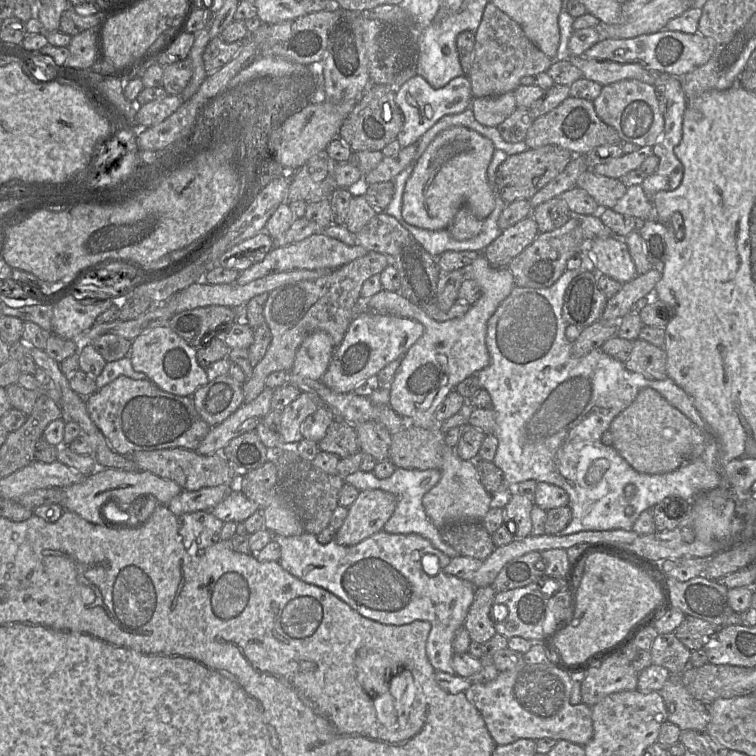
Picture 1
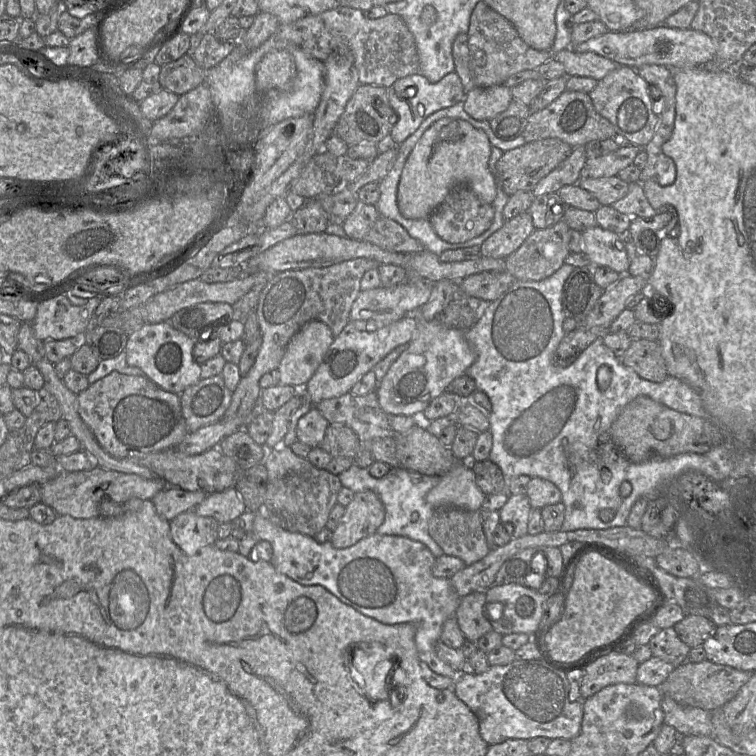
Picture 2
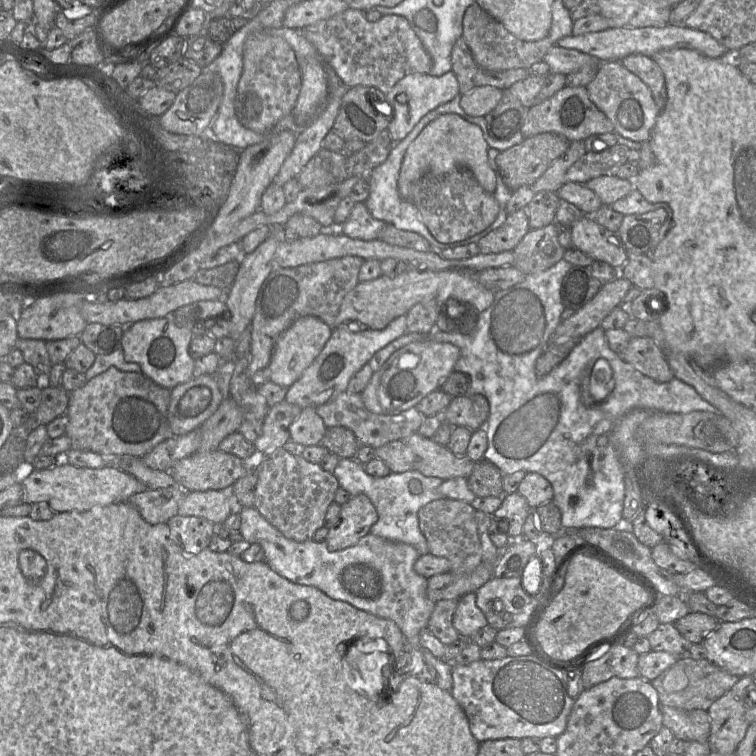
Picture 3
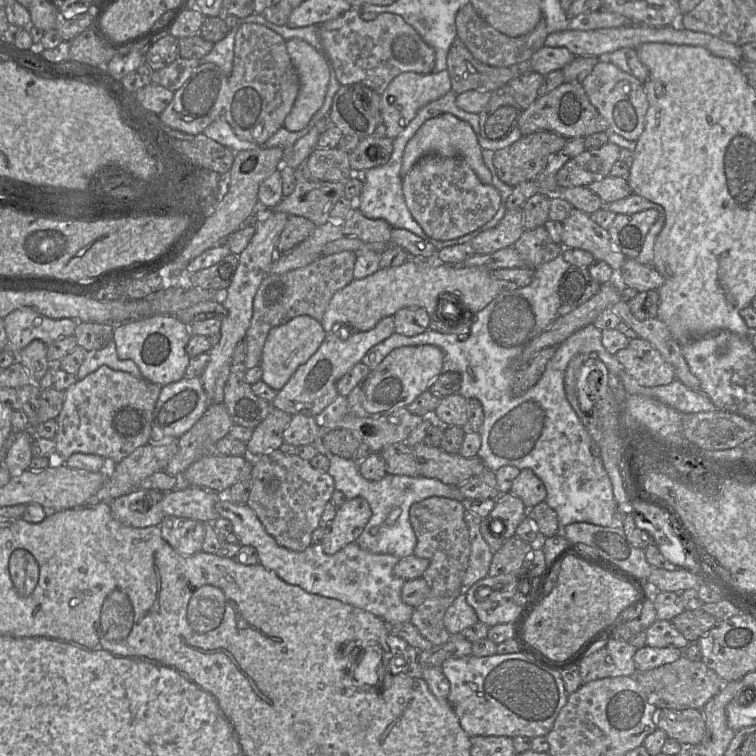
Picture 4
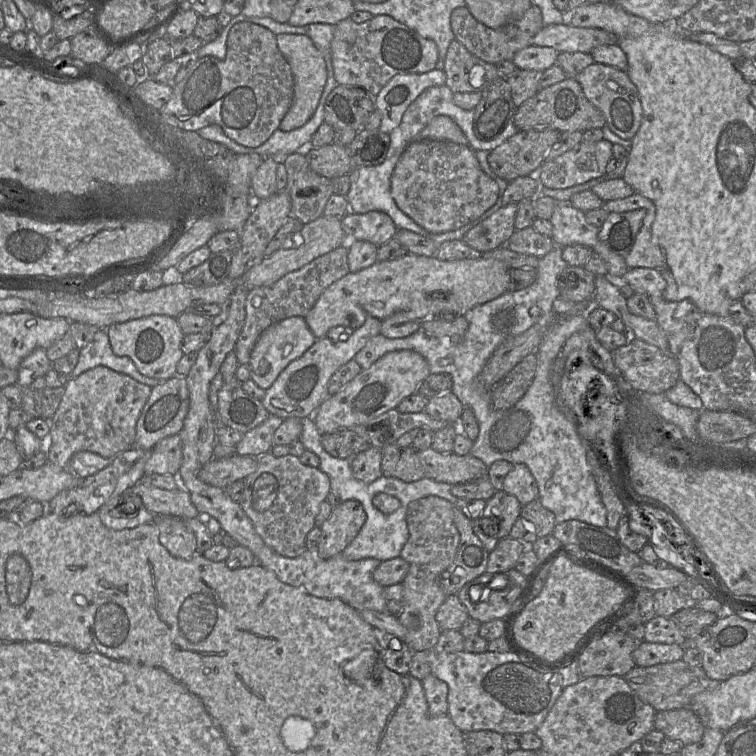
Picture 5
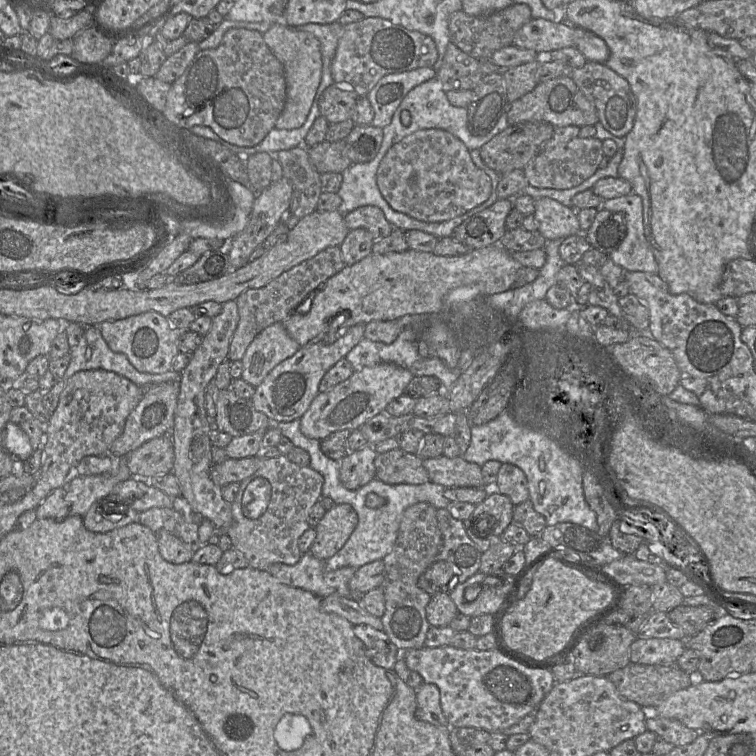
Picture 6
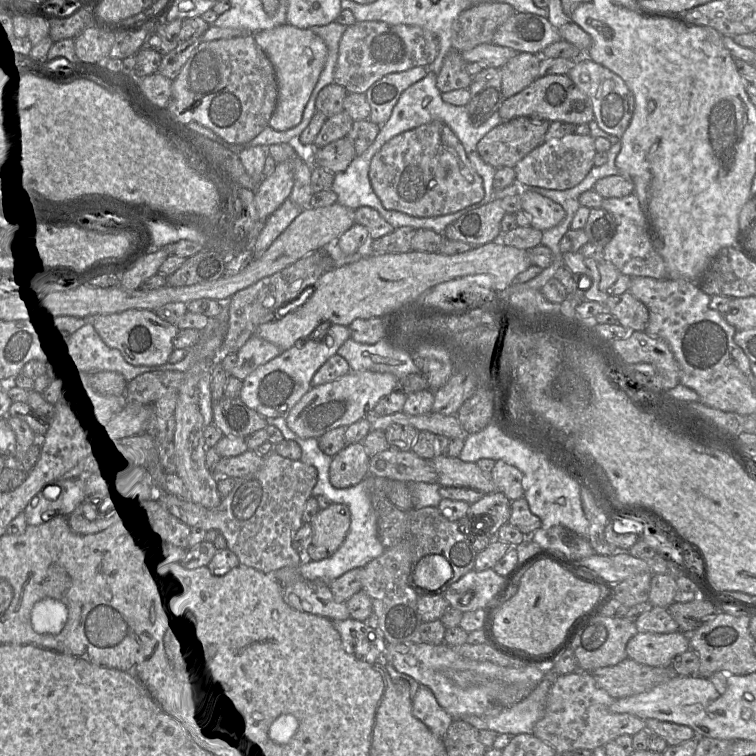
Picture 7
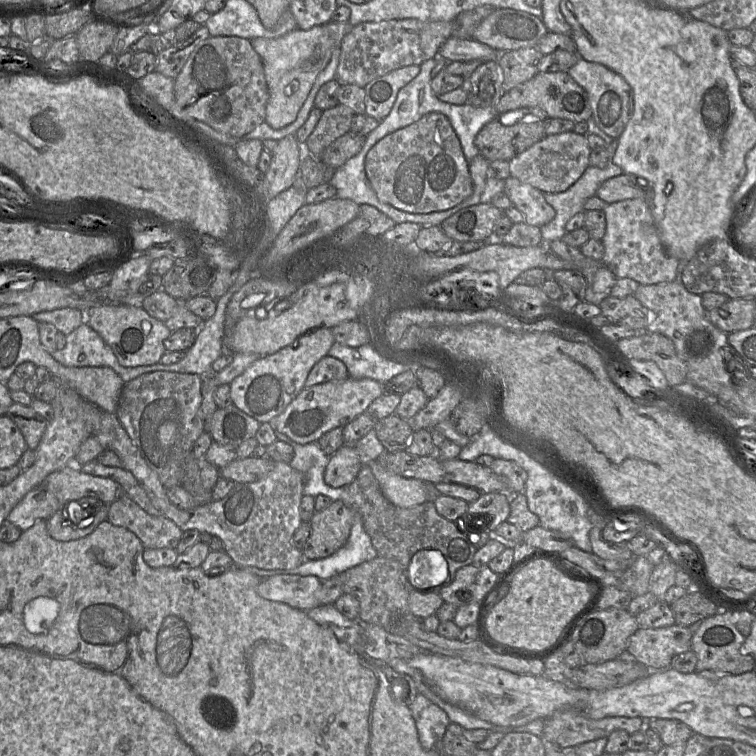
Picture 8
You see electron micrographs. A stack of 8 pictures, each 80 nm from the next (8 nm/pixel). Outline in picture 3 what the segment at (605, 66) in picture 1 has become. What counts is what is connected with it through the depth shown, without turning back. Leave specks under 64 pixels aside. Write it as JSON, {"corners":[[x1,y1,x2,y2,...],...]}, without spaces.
{"corners":[[557,45,547,51,543,61,549,65,551,73,564,75,577,72,582,68,597,68,598,70,602,63,598,58,587,53]]}

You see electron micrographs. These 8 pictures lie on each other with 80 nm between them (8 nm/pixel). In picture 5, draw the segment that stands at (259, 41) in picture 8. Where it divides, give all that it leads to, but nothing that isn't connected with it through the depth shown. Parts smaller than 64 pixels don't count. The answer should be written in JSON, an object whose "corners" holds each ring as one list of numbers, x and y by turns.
{"corners":[[278,34,277,46,289,63,294,77,294,97,286,115,280,122,279,129,291,131,305,125,314,114,327,81,327,69,321,52,306,35]]}

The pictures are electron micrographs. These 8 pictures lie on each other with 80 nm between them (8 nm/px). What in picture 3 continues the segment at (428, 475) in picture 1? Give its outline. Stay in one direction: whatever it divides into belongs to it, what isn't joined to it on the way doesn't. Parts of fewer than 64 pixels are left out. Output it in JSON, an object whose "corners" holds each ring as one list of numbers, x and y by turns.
{"corners":[[340,459,332,474,340,488,352,497,367,496,376,508,378,520,371,527,369,534,411,545,420,555,429,553,426,538,419,528,418,512,430,501,445,498,439,492,443,479,427,477,416,470,391,472,385,477,372,477,365,472,364,465,355,459]]}

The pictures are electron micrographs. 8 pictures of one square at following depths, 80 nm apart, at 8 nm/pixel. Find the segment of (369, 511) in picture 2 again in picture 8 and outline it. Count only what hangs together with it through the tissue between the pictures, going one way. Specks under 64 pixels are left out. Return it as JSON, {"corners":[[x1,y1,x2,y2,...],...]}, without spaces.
{"corners":[[341,500,316,511,309,522,310,536,301,550,304,560,326,558,340,549,350,535,353,516,354,511]]}

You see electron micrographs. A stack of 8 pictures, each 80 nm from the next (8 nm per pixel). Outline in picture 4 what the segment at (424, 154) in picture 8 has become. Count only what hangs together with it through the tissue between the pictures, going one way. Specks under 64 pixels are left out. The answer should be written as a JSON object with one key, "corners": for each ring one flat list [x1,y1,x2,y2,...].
{"corners":[[422,157,402,178,402,190,414,219,428,236,439,241,459,238,485,225,501,204,498,190,483,183,461,157]]}

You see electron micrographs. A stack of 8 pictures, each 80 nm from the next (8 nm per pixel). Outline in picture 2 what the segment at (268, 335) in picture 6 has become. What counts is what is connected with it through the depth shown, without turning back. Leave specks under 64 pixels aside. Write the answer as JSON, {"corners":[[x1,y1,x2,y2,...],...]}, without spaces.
{"corners":[[318,320,306,323,289,341,285,354,280,362,280,384,303,387,315,374,334,340,333,332,328,325]]}

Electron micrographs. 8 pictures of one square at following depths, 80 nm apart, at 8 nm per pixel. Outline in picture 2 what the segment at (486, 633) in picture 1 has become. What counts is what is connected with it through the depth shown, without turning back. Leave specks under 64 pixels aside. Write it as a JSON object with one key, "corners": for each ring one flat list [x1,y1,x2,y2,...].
{"corners":[[475,591,461,597,455,616,466,640,476,642,480,637,493,630,484,616,485,604,485,591]]}

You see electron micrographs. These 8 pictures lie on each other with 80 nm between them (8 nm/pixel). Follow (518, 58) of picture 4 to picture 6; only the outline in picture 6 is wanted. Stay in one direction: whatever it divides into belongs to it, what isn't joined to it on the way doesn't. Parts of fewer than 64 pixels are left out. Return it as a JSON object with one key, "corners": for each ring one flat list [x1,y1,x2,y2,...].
{"corners":[[514,3,484,16,471,16,461,9,449,15,450,42,479,61,489,61,495,51,511,46,516,32,532,18,531,9,527,4]]}

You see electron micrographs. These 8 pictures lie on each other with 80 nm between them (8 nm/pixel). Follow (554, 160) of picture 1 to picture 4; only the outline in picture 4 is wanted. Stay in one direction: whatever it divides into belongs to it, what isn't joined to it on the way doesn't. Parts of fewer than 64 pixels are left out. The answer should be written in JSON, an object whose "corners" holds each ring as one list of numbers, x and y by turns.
{"corners":[[538,131,523,135,515,143,495,151,493,164,499,179,512,187,524,181,537,180,550,159,564,148,567,140,555,132]]}

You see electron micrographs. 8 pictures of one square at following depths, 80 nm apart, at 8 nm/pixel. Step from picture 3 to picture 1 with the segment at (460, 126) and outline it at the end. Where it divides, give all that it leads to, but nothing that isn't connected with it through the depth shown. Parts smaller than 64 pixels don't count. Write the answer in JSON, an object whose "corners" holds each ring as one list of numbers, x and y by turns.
{"corners":[[454,126,454,127,441,131,427,146,423,154,417,159,417,161,414,164,413,171,405,184,403,197,402,197,402,216,404,220,413,226,423,228,423,229,446,230,448,226,451,224,459,208,463,205,468,205,470,209,472,210,472,212,477,217,481,219,486,219,491,214,491,212,493,211,495,207,494,194,491,190,491,187,487,179,487,169,491,162,495,149,496,148,490,139,481,135,477,131,464,127,464,126]]}

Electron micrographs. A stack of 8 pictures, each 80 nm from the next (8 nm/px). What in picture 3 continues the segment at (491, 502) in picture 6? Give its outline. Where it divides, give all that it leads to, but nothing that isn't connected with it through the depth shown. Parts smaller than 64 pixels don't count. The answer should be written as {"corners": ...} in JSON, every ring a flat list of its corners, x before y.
{"corners":[[515,492,503,497,500,507,492,514,493,518,508,521,507,536,510,540,522,538,523,525,532,508,526,499]]}

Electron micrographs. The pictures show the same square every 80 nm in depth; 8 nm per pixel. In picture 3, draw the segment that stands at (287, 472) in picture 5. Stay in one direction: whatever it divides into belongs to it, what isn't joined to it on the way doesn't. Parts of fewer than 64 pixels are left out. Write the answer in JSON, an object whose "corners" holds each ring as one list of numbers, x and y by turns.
{"corners":[[283,447,261,453,252,462,252,469,257,475,257,485,253,507,283,536,295,542,311,540,315,532,324,527,325,515,334,502,339,484,334,475,323,470,319,464,311,463,302,456,295,456]]}

